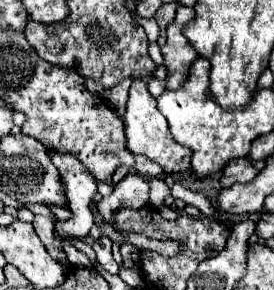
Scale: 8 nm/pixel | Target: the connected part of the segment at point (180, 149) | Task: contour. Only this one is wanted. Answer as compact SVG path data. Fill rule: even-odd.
M134 80L134 82L132 82L130 98L128 98L126 114L124 114L122 122L124 122L126 148L128 148L132 154L148 156L150 160L154 160L156 164L160 164L166 174L186 172L186 170L188 170L192 150L188 150L186 146L178 144L178 142L172 138L172 134L170 134L170 130L168 130L168 122L166 122L166 118L160 114L158 106L156 106L156 100L150 96L148 86L146 86L144 80Z

